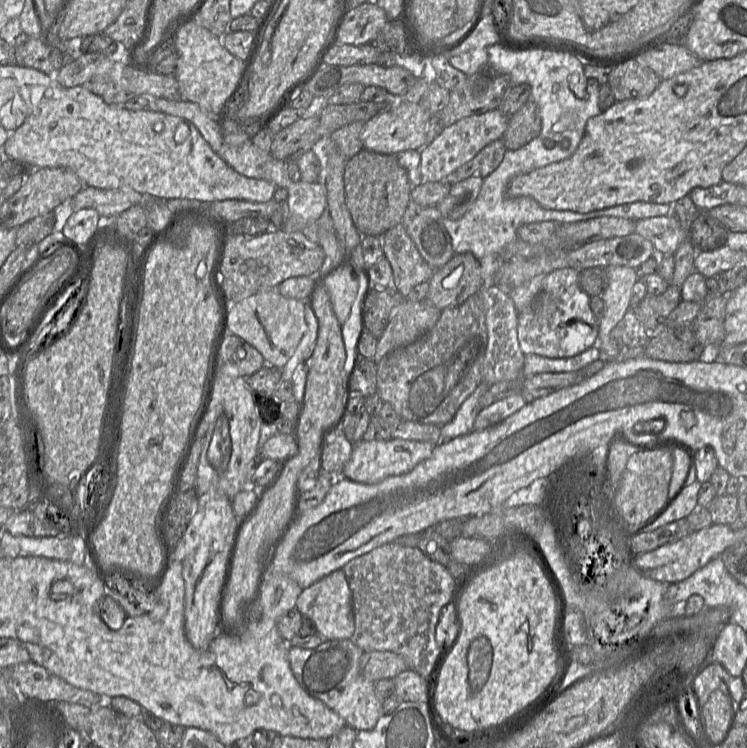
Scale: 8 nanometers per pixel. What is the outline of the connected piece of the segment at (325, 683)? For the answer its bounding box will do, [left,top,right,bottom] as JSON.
[289,639,383,731]

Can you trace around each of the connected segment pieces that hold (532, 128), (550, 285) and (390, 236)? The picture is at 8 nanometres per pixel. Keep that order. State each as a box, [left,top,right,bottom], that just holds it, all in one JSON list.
[[502,98,541,150],[517,268,598,358],[379,222,434,297]]

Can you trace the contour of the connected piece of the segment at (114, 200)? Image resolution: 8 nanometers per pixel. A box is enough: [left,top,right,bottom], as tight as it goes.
[53,186,142,231]

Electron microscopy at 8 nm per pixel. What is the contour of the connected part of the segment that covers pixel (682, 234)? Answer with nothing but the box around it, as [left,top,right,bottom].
[634,215,689,254]

